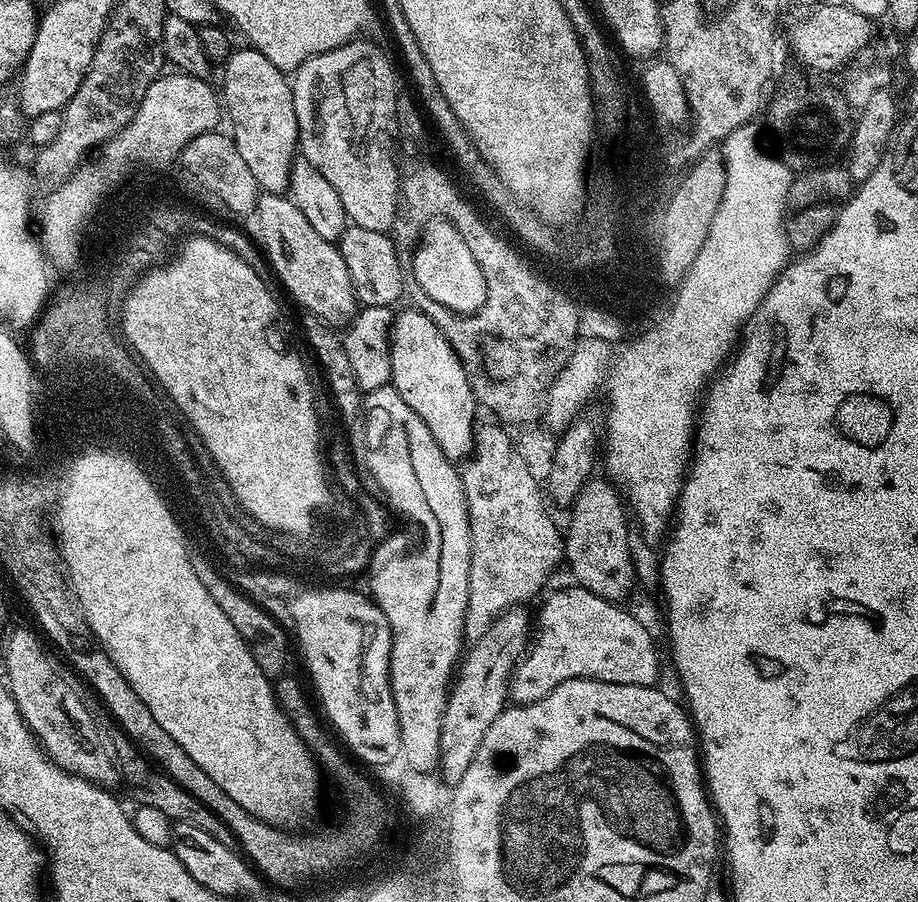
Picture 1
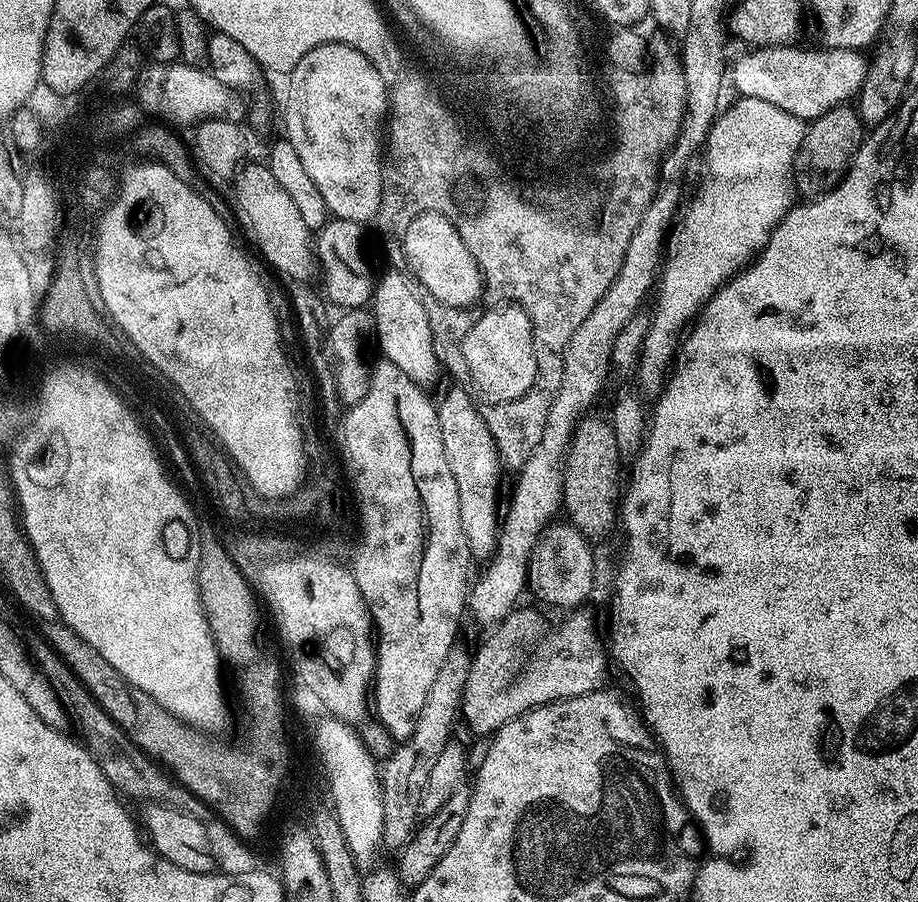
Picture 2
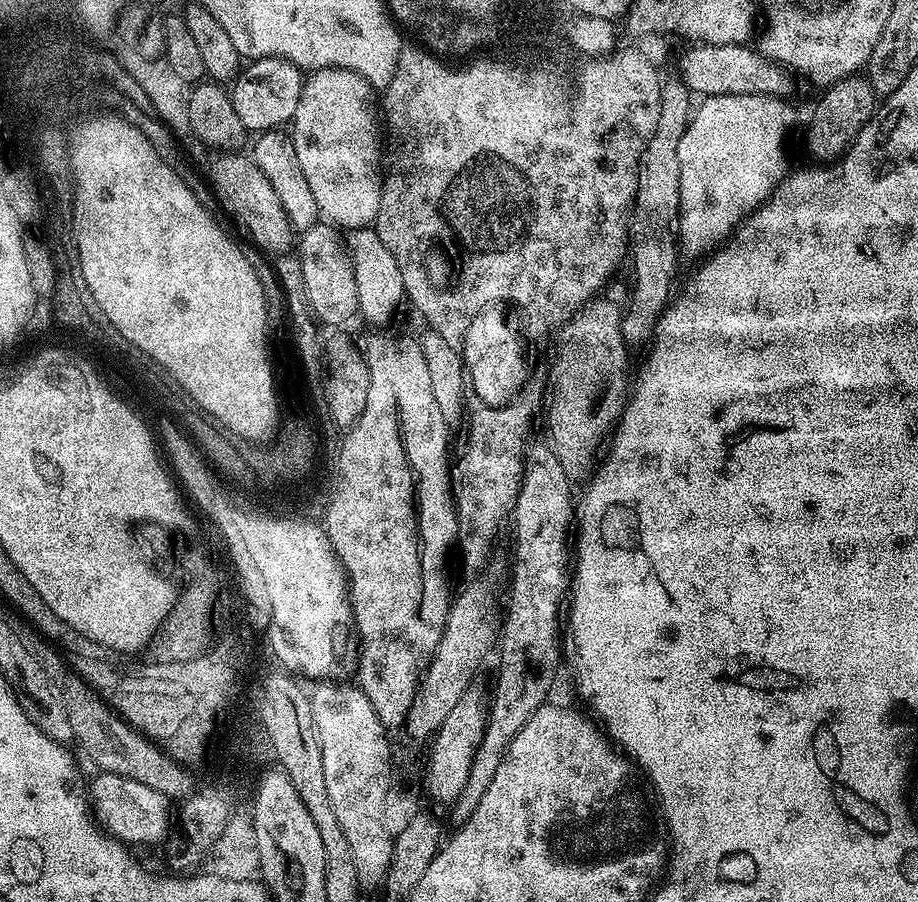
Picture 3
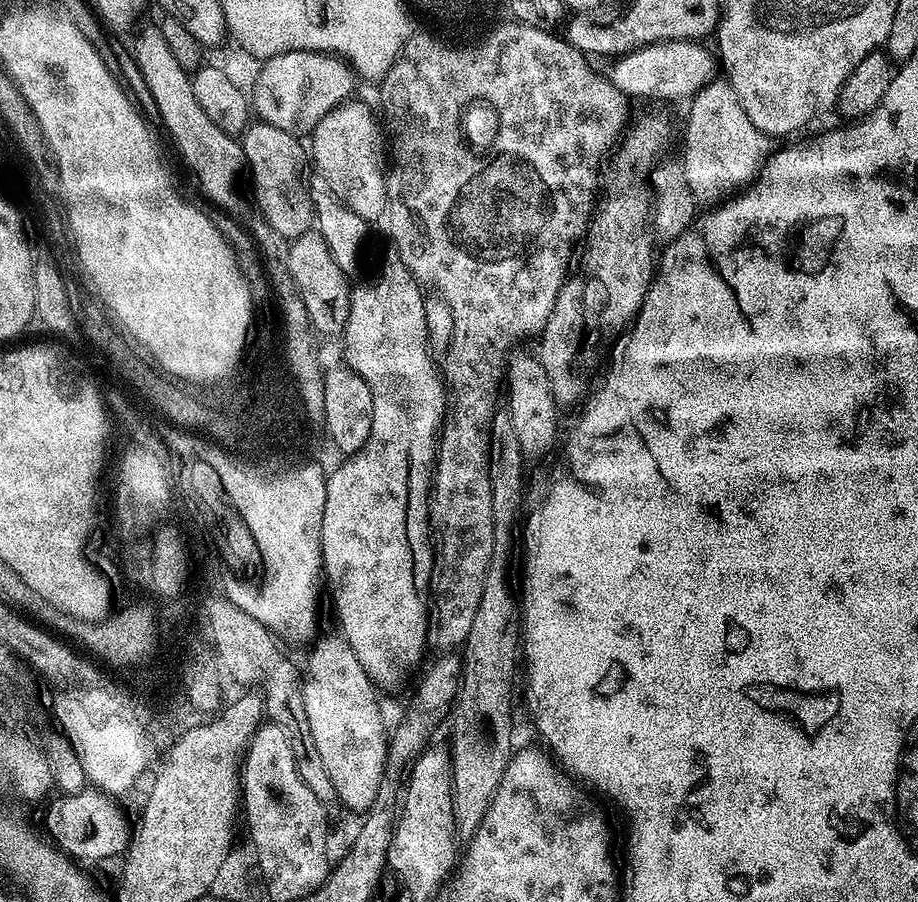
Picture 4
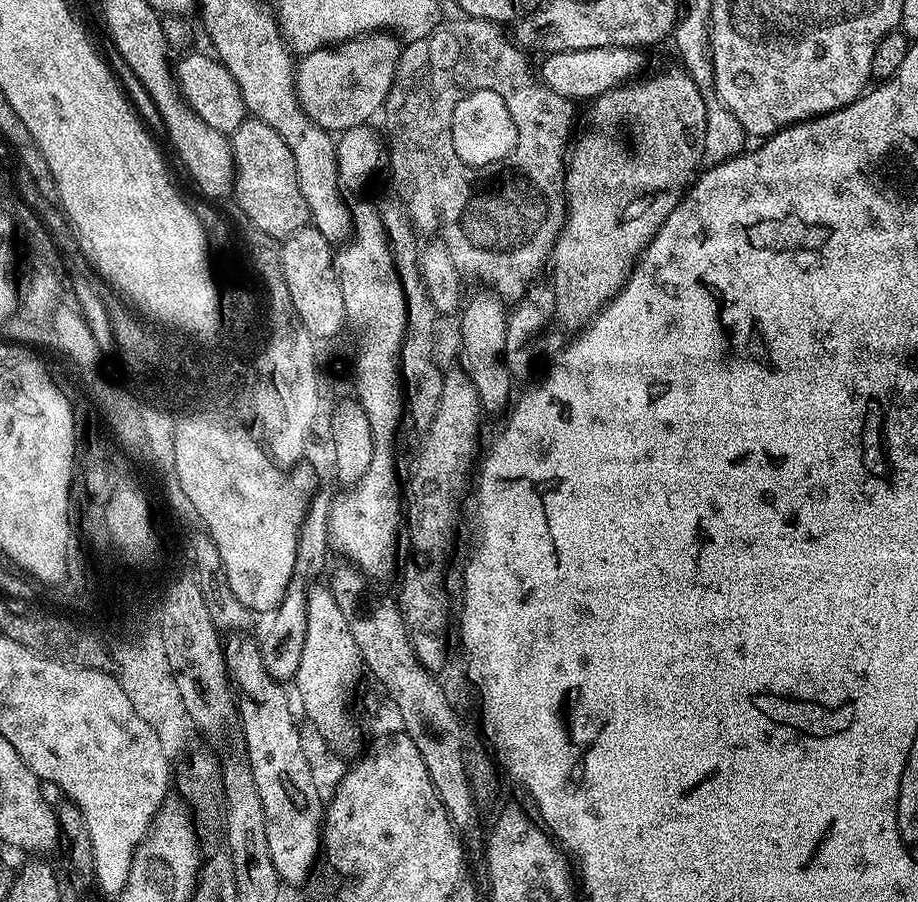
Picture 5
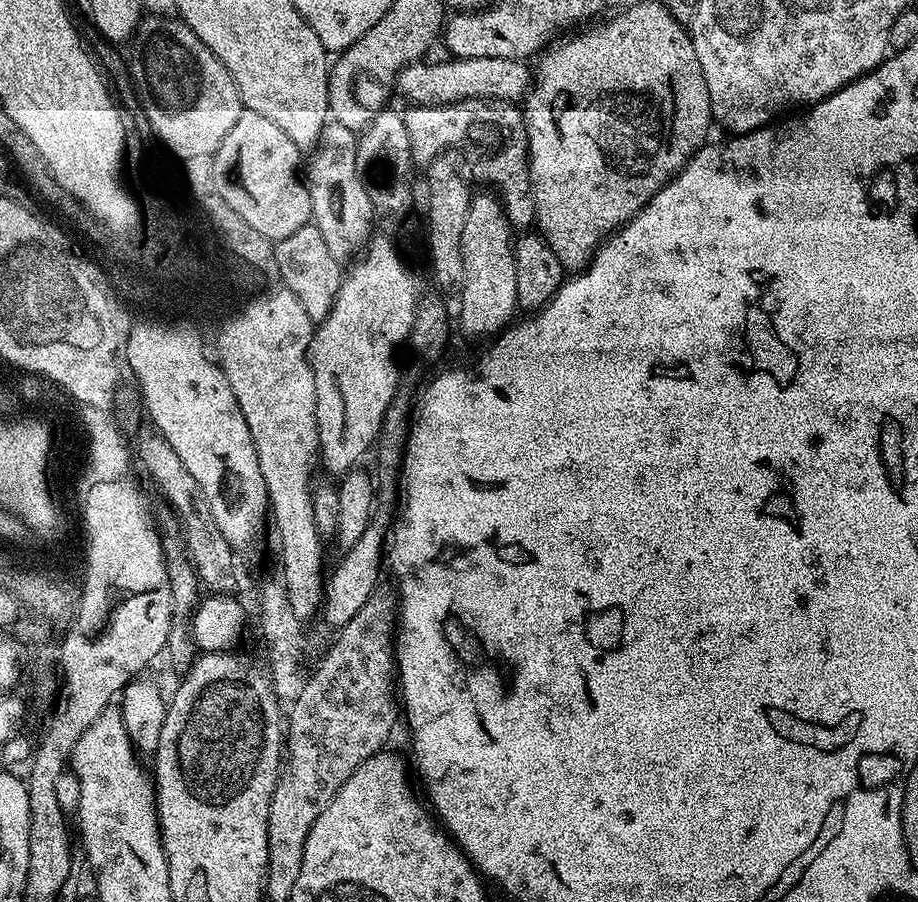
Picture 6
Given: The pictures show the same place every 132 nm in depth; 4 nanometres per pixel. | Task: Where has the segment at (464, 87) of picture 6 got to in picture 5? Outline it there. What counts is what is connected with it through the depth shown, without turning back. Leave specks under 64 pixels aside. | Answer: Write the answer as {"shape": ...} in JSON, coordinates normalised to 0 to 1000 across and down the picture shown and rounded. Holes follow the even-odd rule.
{"shape":[[[669,51],[598,58],[589,65],[593,68],[589,69],[588,75],[586,71],[586,88],[596,98],[603,100],[603,104],[614,106],[621,112],[644,113],[667,98],[694,88],[703,79],[699,59],[700,57],[692,53],[670,53]]]}

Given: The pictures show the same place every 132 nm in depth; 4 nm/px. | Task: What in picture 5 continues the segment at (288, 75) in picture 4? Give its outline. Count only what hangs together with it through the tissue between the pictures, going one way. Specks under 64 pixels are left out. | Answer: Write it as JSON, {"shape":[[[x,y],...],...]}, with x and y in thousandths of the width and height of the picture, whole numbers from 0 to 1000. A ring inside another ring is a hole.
{"shape":[[[415,33],[387,44],[377,44],[369,51],[347,53],[328,61],[322,71],[322,108],[327,111],[329,122],[343,137],[363,149],[400,139],[404,134],[401,132],[417,121],[418,111],[425,104],[437,57],[437,45],[430,39]]]}

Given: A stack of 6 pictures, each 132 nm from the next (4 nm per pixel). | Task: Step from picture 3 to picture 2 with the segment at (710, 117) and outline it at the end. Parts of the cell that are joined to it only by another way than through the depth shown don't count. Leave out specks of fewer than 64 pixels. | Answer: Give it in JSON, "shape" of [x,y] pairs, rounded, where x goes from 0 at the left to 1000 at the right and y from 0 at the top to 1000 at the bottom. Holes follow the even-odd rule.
{"shape":[[[806,106],[792,120],[793,116],[781,127],[771,150],[769,167],[766,170],[767,201],[764,202],[758,218],[751,224],[745,245],[742,248],[740,245],[731,254],[725,266],[725,287],[721,293],[721,305],[714,325],[715,347],[709,347],[695,400],[698,424],[710,430],[718,431],[724,425],[746,365],[764,349],[767,338],[788,315],[793,314],[797,307],[807,305],[819,292],[832,275],[841,256],[865,226],[863,177],[871,165],[878,145],[877,134],[820,106]]]}

